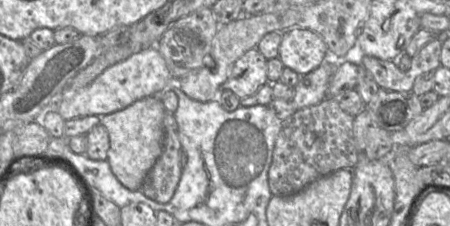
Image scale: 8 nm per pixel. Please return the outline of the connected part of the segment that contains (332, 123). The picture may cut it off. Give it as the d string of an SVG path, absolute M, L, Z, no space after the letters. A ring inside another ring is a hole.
M325 98L320 103L297 110L282 121L268 170L268 185L273 196L297 194L319 178L340 169L353 169L359 162L353 133L354 117L343 111L337 99Z

